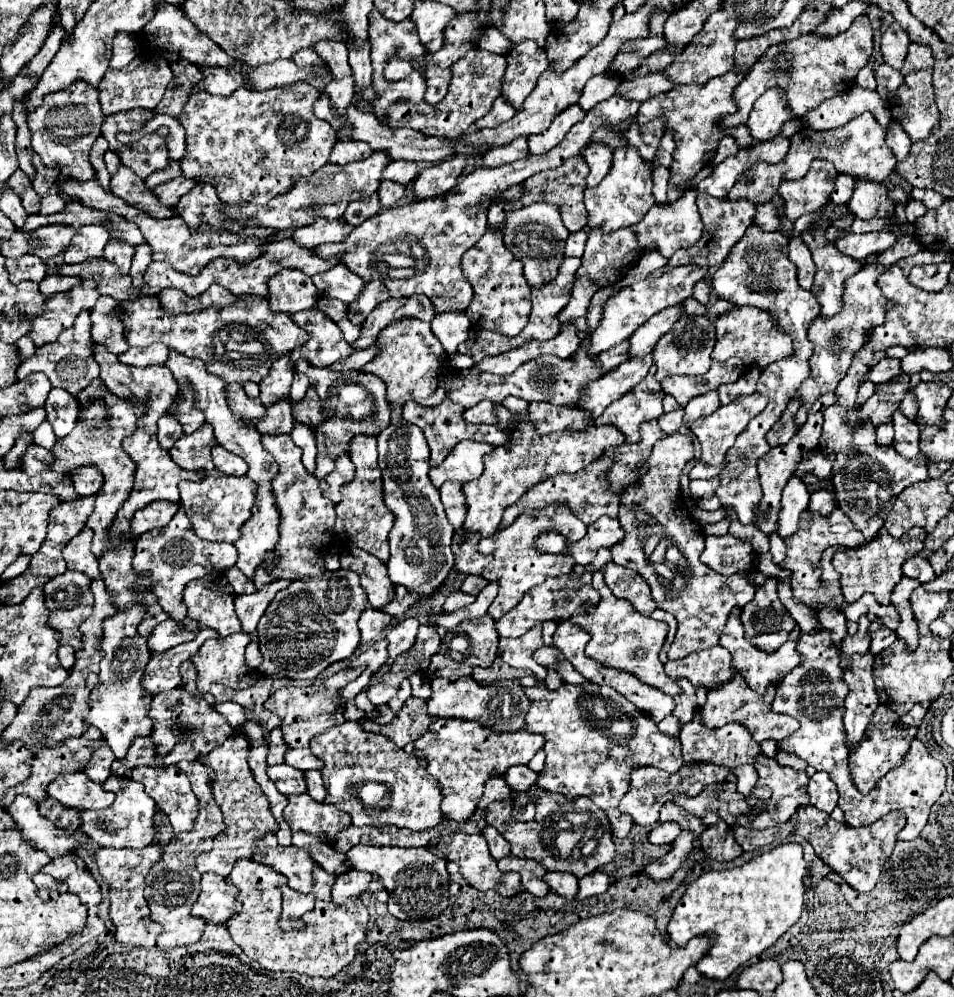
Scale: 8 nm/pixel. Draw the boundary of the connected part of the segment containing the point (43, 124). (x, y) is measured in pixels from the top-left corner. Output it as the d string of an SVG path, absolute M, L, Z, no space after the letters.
M74 81L68 89L44 95L42 105L38 105L32 113L28 113L28 127L30 127L30 133L32 133L32 137L30 137L32 149L42 157L44 165L48 165L48 167L58 165L60 167L60 181L58 181L58 185L62 185L64 179L76 179L76 181L96 179L96 171L94 171L94 167L88 161L88 151L90 151L92 143L98 139L98 135L100 135L102 119L104 119L104 113L100 109L98 89L92 87L86 81Z

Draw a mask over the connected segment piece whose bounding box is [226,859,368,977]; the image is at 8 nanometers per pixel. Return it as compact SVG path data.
M240 859L232 873L226 879L240 887L238 901L242 903L240 917L232 917L228 921L228 931L234 943L254 961L260 963L262 969L272 973L306 973L310 977L332 977L348 963L352 963L356 955L358 943L366 939L368 911L366 905L358 897L350 897L344 905L336 905L334 901L316 901L314 911L302 917L306 923L300 931L284 931L278 925L280 919L280 885L286 885L286 877L268 869L256 861Z

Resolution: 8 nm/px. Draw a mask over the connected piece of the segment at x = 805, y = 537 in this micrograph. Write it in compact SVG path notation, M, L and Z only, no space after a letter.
M810 509L802 511L800 515L800 525L798 531L790 537L784 539L786 547L788 547L788 557L784 561L784 565L792 571L792 591L794 597L810 607L822 607L828 599L828 591L822 591L822 583L820 583L820 557L828 547L840 545L840 547L848 547L848 549L856 549L864 543L868 543L868 539L854 527L854 523L850 521L850 517L842 511L836 509L830 517L824 517L820 513L814 513Z

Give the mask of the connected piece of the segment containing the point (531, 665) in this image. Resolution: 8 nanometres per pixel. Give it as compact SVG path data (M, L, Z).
M542 625L532 627L524 637L518 639L500 639L500 651L502 651L502 659L516 669L530 669L536 679L544 679L546 677L546 669L540 667L532 655L536 649L540 649L544 645L542 641Z

